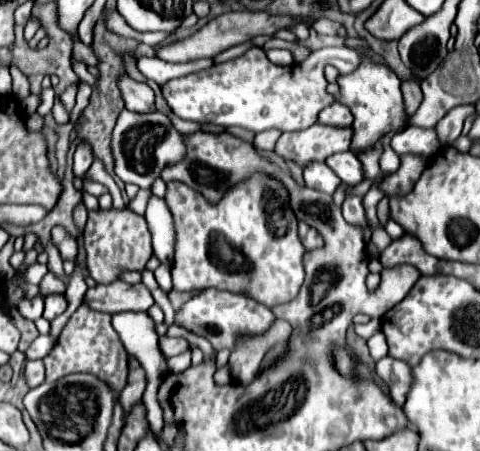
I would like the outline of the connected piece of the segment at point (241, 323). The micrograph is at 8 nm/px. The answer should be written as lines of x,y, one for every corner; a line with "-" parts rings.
205,289
199,295
195,295
191,301
183,305
183,309
177,313
175,323
183,325
185,329
205,337
215,351
221,349
233,349
235,341
239,335
249,335
249,333
263,333
271,323
275,321
273,313
257,303
251,297
245,297
241,293
231,293
231,291
219,291
219,289

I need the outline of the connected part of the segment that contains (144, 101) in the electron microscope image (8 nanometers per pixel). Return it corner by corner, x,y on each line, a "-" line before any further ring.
123,73
123,75
119,75
117,85
119,85
121,97
125,101
125,107
129,111
143,113
143,111
155,109
155,95
153,95
153,89
147,83
133,81
129,75

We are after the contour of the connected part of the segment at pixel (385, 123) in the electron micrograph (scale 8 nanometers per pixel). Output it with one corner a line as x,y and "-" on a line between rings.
361,55
361,65
349,75
339,75
337,83
341,87
339,91
341,103
349,107
349,111
355,117
351,137
351,151
355,155
375,147
375,143
381,141
387,133
397,133
407,127
409,115
405,113
401,81
387,65
373,65
365,55

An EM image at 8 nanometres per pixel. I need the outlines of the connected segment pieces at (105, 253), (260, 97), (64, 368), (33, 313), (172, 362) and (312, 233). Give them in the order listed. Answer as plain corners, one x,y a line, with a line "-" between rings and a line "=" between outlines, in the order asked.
127,207
89,211
89,221
83,231
83,247
87,251
87,271
97,283
113,283
123,271
143,271
153,253
151,233
145,217
135,215
=
261,47
249,49
245,55
213,65
207,71
171,79
161,85
163,97
175,115
197,123
215,123
221,127
243,127
253,133
265,129
301,131
317,121
317,115
335,97
327,93
323,67
329,61
359,61
359,55
309,55
301,65
273,65
=
81,305
63,327
51,353
43,359
47,373
45,381
55,381
73,373
91,373
105,381
115,393
121,393
127,383
127,361
127,351
119,343
119,335
111,325
111,315
91,311
87,305
=
41,293
33,299
24,298
17,305
17,309
19,309
19,313
21,313
25,319
35,321
35,319
39,319
41,313
43,313
43,299
45,299
45,297
43,297
=
190,350
184,353
171,357
167,360
167,367
170,373
180,373
191,365
191,352
=
299,221
299,237
301,237
301,243
305,245
305,249
323,247
323,237
317,233
317,229
313,229
305,221

